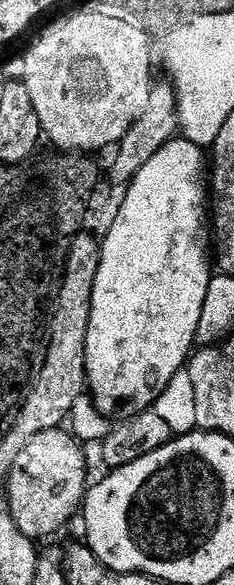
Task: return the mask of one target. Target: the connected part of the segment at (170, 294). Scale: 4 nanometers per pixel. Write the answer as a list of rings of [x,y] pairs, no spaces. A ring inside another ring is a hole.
[[[182,138],[169,141],[126,185],[127,193],[123,196],[123,205],[107,232],[107,237],[101,240],[99,254],[99,269],[97,282],[93,282],[93,302],[91,303],[91,317],[89,318],[89,334],[85,342],[85,362],[87,363],[87,387],[89,395],[95,401],[97,410],[106,416],[108,421],[122,422],[133,418],[137,414],[154,409],[157,398],[173,382],[178,372],[184,371],[185,365],[193,355],[196,347],[195,335],[197,322],[201,322],[201,306],[205,306],[205,294],[209,294],[209,282],[213,275],[213,264],[207,261],[209,256],[209,212],[203,209],[203,184],[205,188],[205,172],[203,176],[203,152],[200,145]]]

